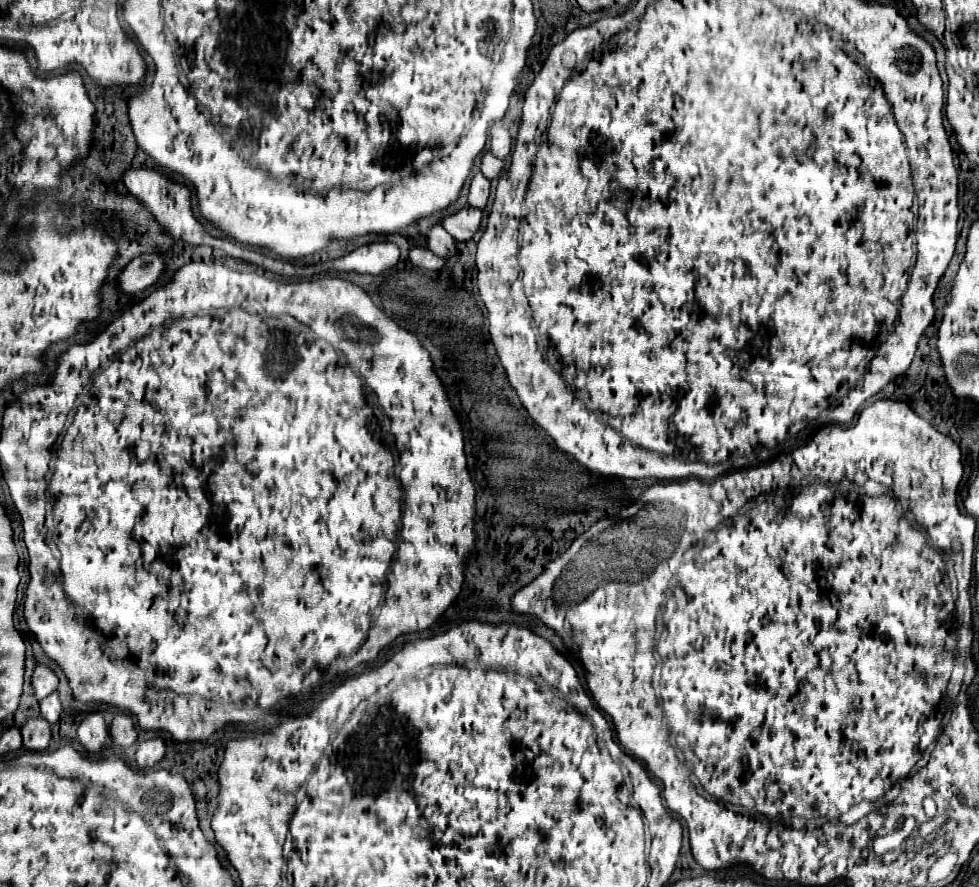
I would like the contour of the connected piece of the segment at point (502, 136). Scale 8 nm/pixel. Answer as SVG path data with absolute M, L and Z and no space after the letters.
M492 126L490 128L490 152L496 156L496 158L506 158L510 154L510 148L512 148L512 136L506 128L496 128Z

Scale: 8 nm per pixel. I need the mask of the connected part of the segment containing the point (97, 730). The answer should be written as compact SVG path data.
M100 714L86 716L78 726L78 740L88 752L98 752L104 746L106 736L108 736L106 722Z

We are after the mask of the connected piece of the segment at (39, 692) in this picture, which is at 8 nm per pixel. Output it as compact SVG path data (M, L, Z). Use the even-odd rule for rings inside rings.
M38 664L32 674L32 686L34 686L36 698L42 700L58 688L58 678L46 664Z

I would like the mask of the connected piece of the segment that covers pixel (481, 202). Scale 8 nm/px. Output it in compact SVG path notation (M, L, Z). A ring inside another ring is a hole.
M476 172L470 184L470 192L468 192L468 204L476 206L476 208L484 208L490 196L490 182L484 178L482 172Z

